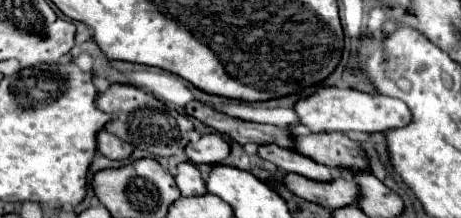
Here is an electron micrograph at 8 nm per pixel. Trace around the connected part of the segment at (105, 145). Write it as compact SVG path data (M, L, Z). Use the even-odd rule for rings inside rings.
M103 129L97 133L97 151L109 159L125 159L133 153L133 147Z

